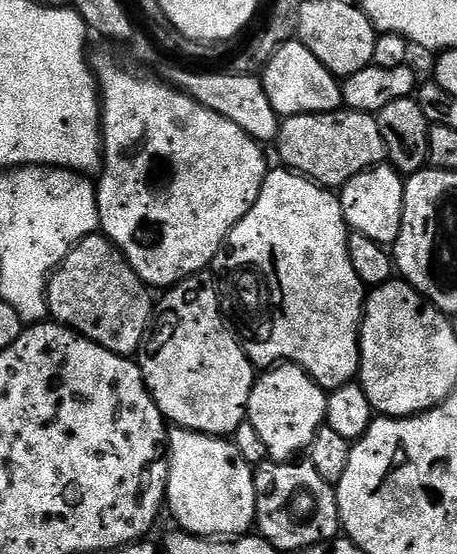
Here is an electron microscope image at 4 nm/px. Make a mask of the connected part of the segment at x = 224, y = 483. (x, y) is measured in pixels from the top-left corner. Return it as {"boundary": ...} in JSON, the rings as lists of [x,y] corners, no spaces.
{"boundary":[[[220,437],[216,443],[216,468],[212,471],[212,479],[200,479],[195,483],[192,479],[184,479],[179,483],[176,477],[168,480],[168,493],[166,507],[176,518],[175,526],[190,535],[202,535],[205,537],[239,537],[253,530],[256,522],[256,484],[257,476],[252,476],[253,464],[248,463],[242,453],[236,448],[236,444],[227,438]]]}

